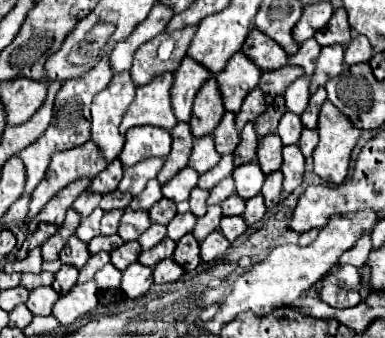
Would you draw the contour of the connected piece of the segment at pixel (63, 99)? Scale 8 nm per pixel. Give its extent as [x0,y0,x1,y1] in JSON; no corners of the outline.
[18,56,112,194]

